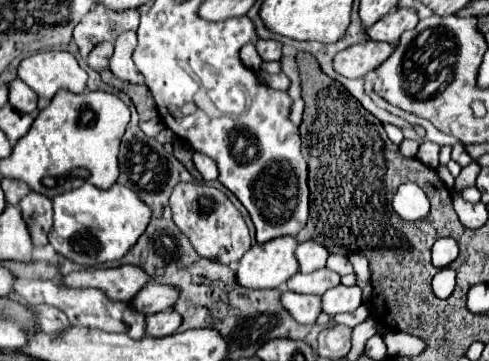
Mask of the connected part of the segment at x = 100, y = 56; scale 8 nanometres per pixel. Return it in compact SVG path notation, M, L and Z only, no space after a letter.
M100 42L88 56L90 68L94 68L94 70L108 68L108 60L110 60L112 52L114 52L114 44L112 42Z

